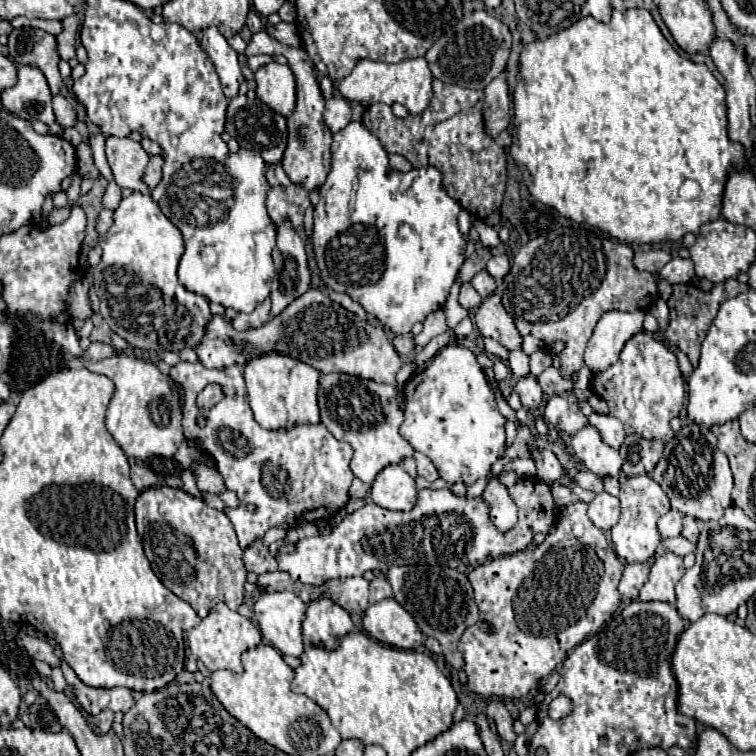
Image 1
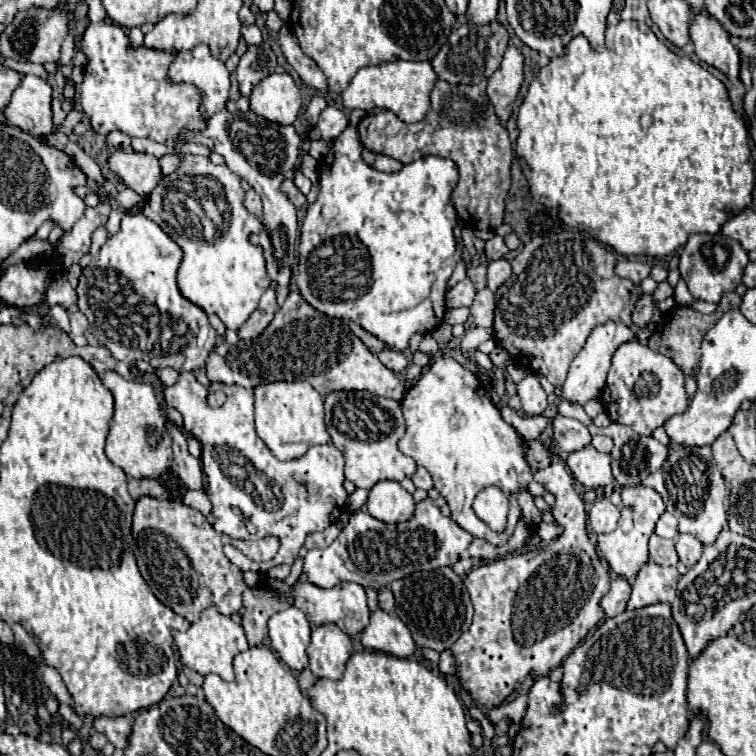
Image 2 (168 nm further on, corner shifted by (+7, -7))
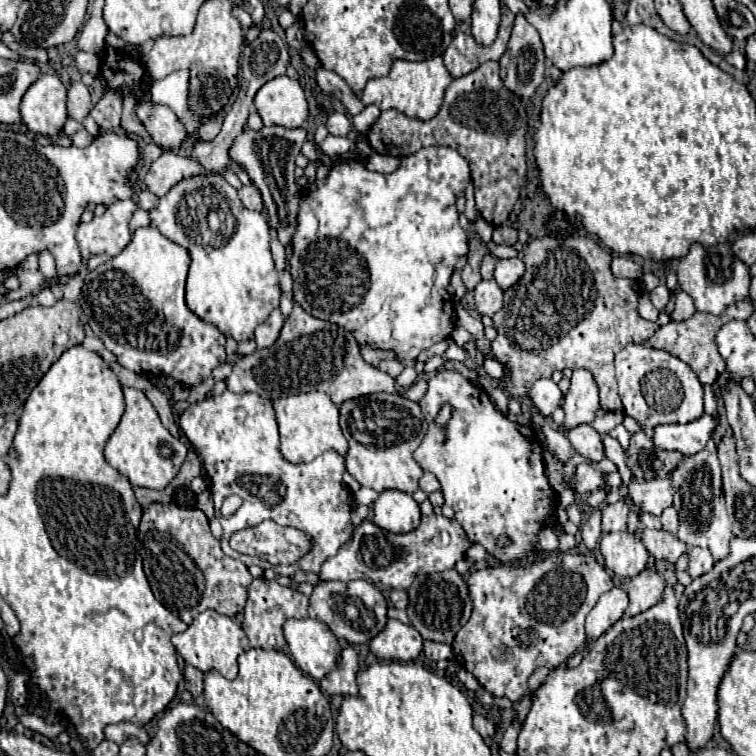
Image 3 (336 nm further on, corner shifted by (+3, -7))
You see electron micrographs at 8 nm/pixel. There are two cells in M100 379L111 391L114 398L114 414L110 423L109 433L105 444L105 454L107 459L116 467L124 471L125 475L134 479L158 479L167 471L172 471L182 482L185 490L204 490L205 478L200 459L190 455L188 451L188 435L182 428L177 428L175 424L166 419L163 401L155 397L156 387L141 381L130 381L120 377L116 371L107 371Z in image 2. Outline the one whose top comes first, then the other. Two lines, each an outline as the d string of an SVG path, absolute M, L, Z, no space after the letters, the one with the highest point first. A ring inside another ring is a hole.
M107 371L100 379L114 398L114 414L105 444L107 459L134 479L158 479L171 470L173 452L164 413L163 401L155 397L156 387L141 381L120 377L116 371Z
M171 421L166 422L171 436L173 463L171 470L182 482L185 490L204 490L205 478L200 459L190 455L188 451L188 435L182 428L177 428Z

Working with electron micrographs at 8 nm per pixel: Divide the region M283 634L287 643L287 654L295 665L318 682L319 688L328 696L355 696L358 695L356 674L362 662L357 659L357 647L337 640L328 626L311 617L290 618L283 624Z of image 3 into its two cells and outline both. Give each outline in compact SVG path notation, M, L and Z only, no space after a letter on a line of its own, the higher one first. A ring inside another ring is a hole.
M308 616L299 619L290 618L285 620L282 628L288 647L287 654L305 675L309 675L318 682L333 671L338 663L343 641L337 640L335 634L328 629L324 622Z
M343 643L338 663L333 671L318 681L319 688L328 696L355 696L358 695L356 674L362 662L357 659L357 647Z

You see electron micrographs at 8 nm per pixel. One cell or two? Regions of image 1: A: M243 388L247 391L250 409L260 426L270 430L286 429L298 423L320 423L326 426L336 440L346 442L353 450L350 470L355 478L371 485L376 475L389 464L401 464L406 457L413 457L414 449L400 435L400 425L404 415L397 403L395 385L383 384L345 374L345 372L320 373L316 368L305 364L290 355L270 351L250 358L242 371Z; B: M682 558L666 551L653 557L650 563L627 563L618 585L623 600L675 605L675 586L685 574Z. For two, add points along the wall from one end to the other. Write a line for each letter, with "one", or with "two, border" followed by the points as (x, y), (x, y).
A: two, border (320, 373), (316, 395), (320, 421)
B: two, border (650, 563), (648, 577), (638, 593), (639, 600)

